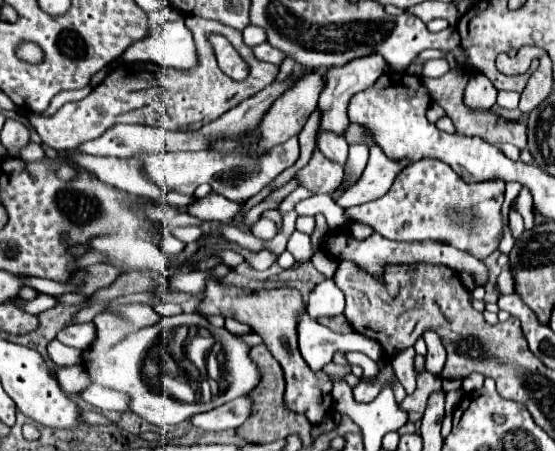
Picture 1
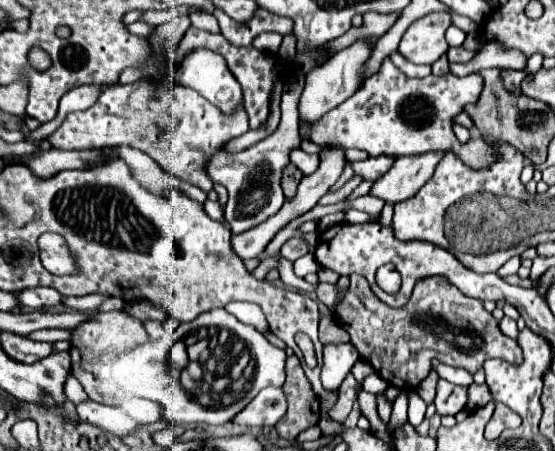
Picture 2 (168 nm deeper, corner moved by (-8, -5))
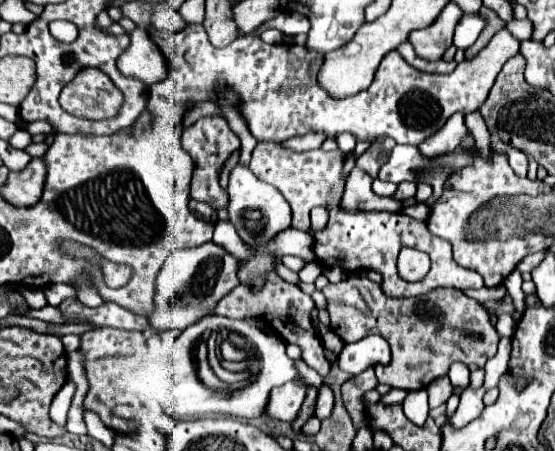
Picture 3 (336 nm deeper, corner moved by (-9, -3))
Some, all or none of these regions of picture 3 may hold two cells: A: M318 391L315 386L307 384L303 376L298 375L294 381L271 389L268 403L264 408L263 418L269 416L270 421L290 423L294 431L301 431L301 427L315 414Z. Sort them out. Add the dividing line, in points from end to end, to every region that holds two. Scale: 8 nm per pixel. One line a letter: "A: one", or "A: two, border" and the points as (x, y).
A: two, border (293, 381), (302, 383), (305, 386), (305, 394), (296, 416), (289, 422)

